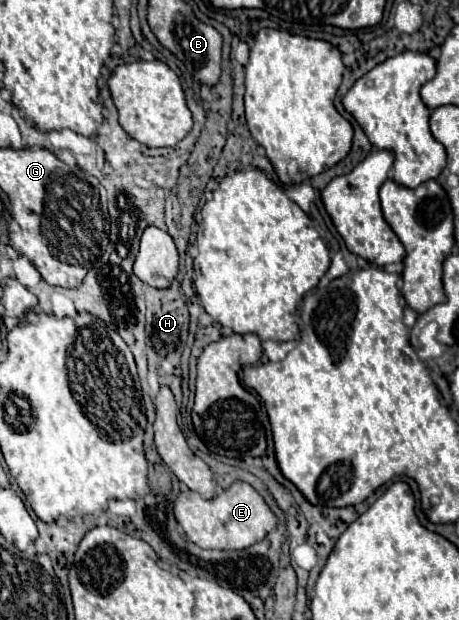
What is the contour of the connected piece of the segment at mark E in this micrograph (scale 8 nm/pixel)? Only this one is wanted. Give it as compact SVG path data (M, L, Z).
M234 482L228 490L220 490L214 500L204 500L200 494L182 490L176 504L174 516L184 528L190 542L200 548L212 550L244 550L260 542L266 534L274 532L278 526L276 514L270 510L266 500L246 482Z

